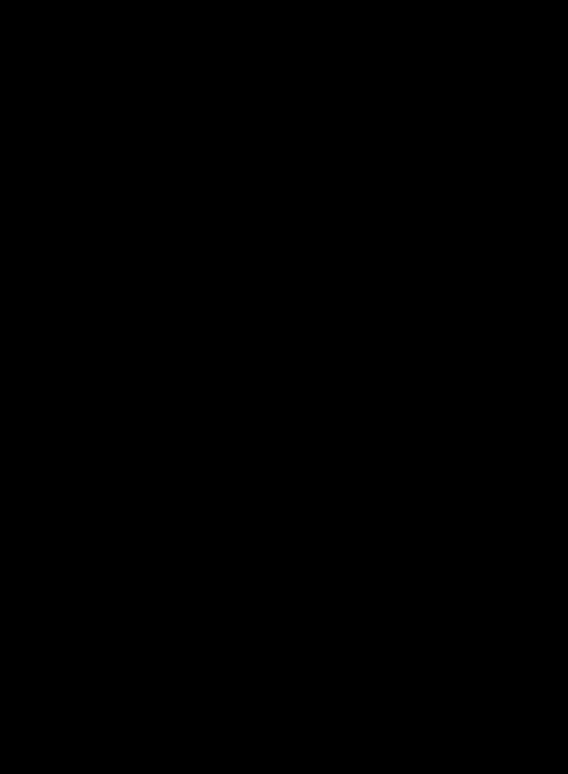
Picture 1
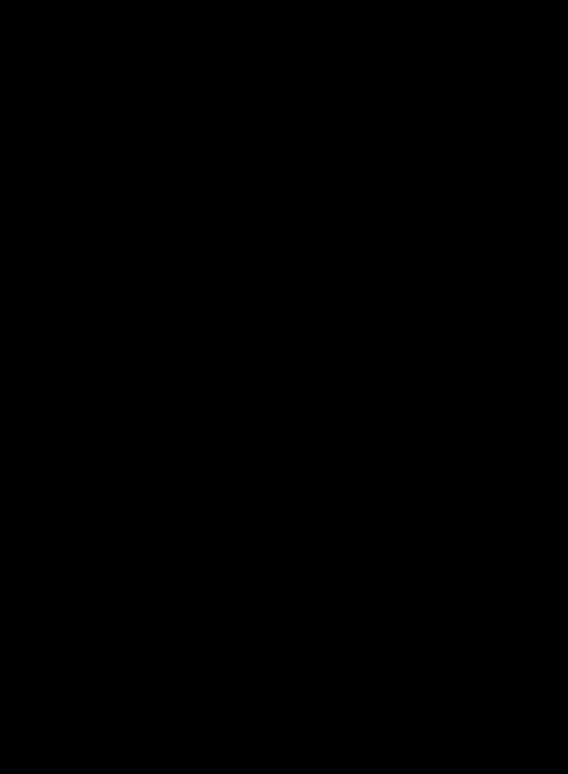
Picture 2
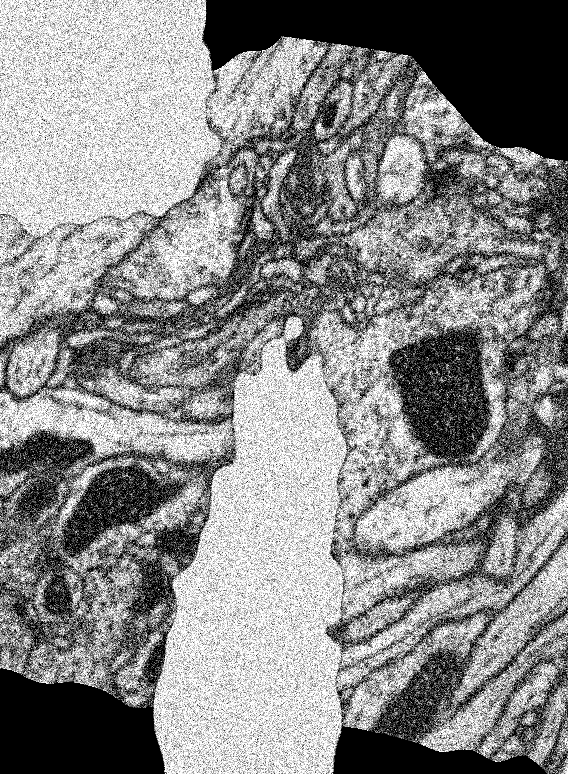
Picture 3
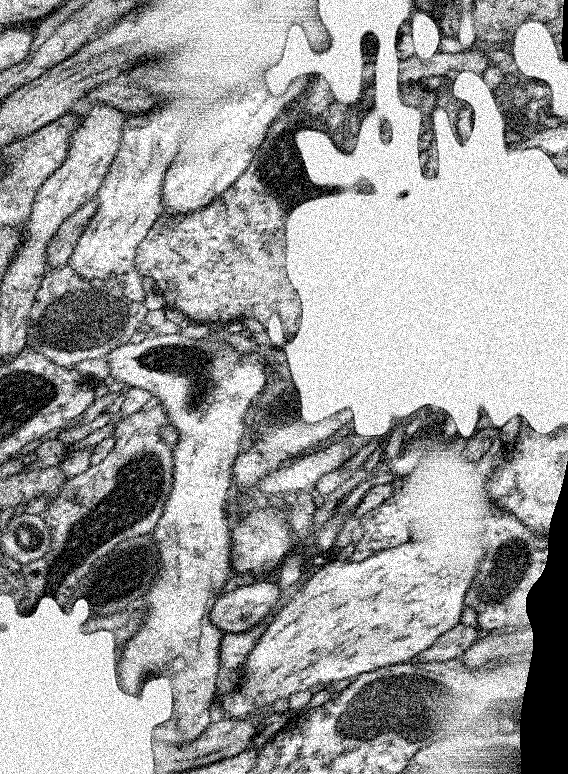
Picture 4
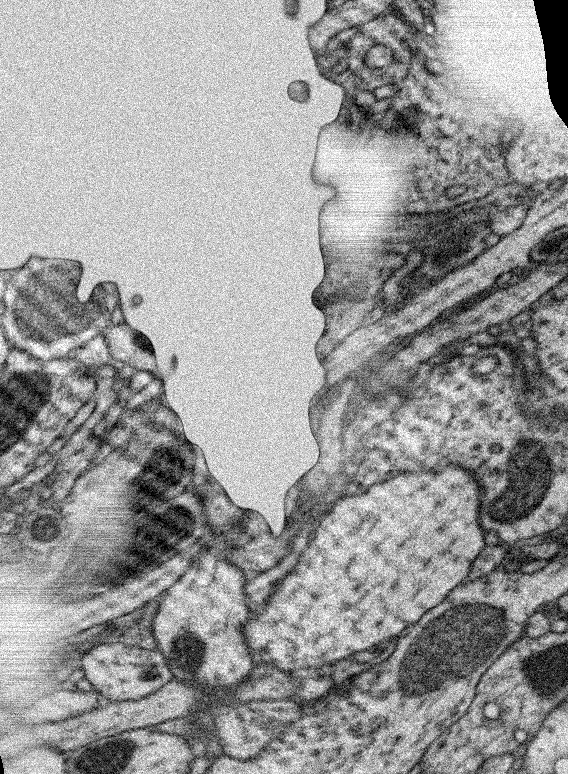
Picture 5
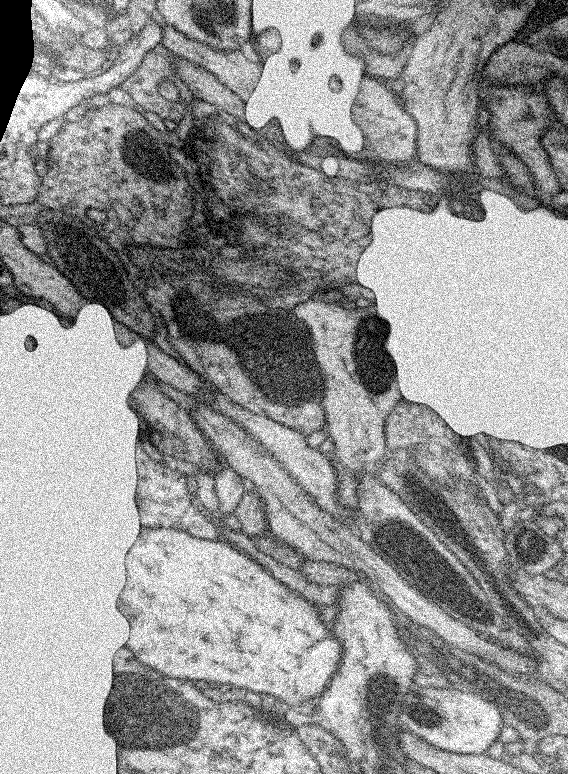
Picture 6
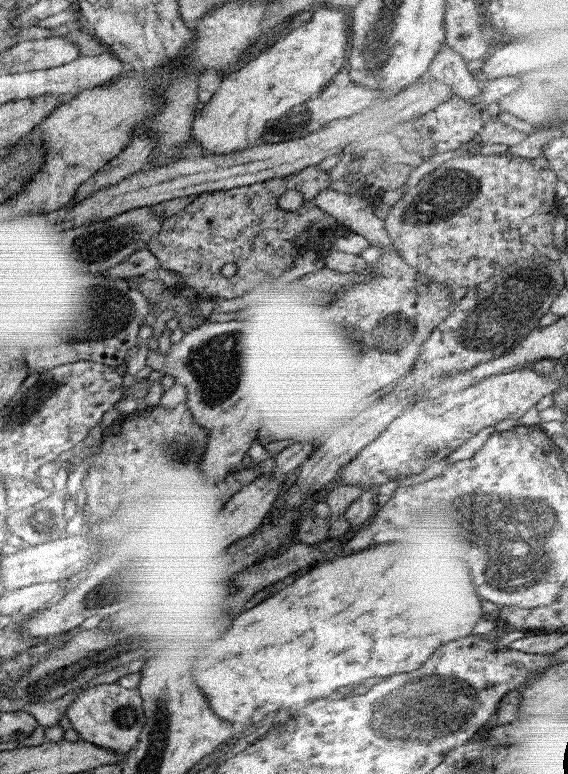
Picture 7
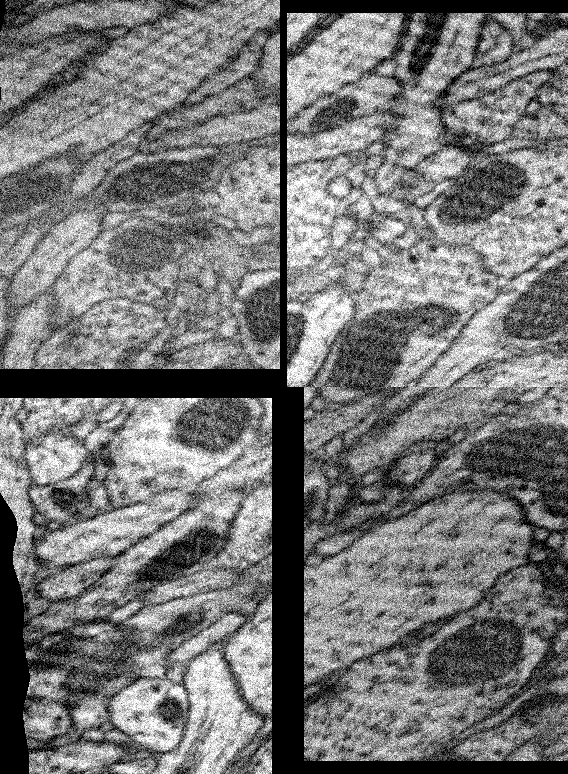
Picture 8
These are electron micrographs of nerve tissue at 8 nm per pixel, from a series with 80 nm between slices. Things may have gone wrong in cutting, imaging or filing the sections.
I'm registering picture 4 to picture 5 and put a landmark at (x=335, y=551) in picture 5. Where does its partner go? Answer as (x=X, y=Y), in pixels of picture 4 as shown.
(x=312, y=606)

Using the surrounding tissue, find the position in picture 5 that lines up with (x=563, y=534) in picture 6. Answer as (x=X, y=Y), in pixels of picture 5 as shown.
(x=7, y=519)

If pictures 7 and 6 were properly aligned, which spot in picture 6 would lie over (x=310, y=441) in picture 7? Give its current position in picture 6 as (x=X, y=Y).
(x=266, y=427)

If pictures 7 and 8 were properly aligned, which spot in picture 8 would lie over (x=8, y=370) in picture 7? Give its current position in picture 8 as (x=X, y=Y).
(x=50, y=301)

